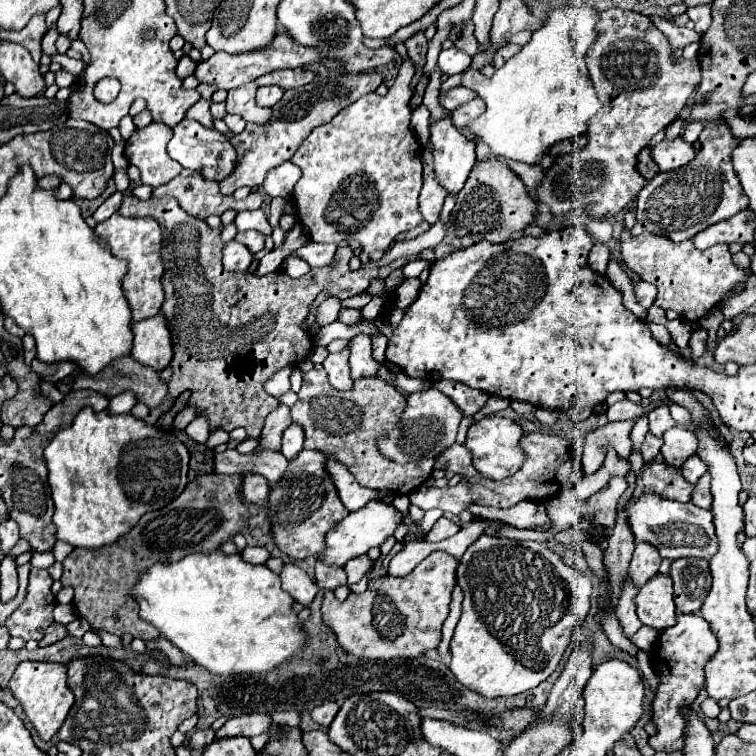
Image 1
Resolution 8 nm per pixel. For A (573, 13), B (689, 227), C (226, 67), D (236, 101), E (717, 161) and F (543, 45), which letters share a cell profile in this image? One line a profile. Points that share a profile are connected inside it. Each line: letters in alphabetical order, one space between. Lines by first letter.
A F
B E
C
D

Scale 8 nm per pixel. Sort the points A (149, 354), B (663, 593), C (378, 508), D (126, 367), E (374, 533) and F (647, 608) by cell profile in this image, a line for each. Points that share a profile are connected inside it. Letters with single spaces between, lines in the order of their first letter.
A
B F
C E
D

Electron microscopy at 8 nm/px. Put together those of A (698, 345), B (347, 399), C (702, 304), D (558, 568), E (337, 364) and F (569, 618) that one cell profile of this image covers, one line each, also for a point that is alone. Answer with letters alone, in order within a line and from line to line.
A
B
C
D F
E

